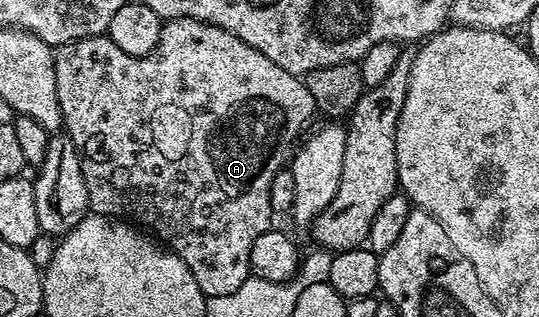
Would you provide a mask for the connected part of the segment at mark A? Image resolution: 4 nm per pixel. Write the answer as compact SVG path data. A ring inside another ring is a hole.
M194 18L163 21L158 46L154 46L154 50L145 56L126 54L126 50L114 46L107 34L85 40L71 40L68 44L59 45L54 55L58 106L64 119L62 128L74 142L80 155L82 178L86 178L89 209L98 216L111 216L145 229L153 228L148 230L155 233L178 258L182 258L186 266L190 266L194 282L198 282L205 297L234 294L234 290L238 290L238 286L242 286L250 278L250 246L254 246L254 241L270 228L268 216L273 215L270 206L270 182L274 182L274 174L278 174L285 167L294 145L301 139L300 131L307 126L308 119L317 115L315 100L310 96L305 81L282 70L282 66L270 62L270 58L254 50L254 46L246 46L246 42L230 34L230 30L222 30Z

